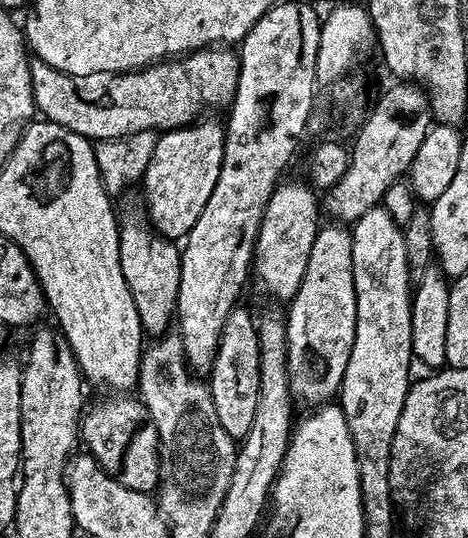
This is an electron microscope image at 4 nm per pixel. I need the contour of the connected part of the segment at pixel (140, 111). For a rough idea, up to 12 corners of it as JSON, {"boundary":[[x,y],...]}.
{"boundary":[[214,45],[112,75],[29,60],[33,106],[90,141],[188,127],[237,92]]}

